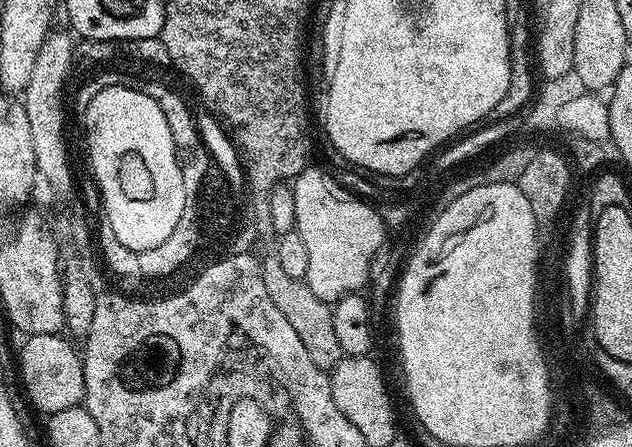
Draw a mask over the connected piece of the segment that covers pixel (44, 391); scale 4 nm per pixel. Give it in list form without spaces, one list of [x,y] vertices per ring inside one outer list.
[[[30,333],[21,345],[21,385],[29,401],[42,415],[67,411],[85,399],[83,357],[73,350],[72,340],[64,341],[61,333]]]

